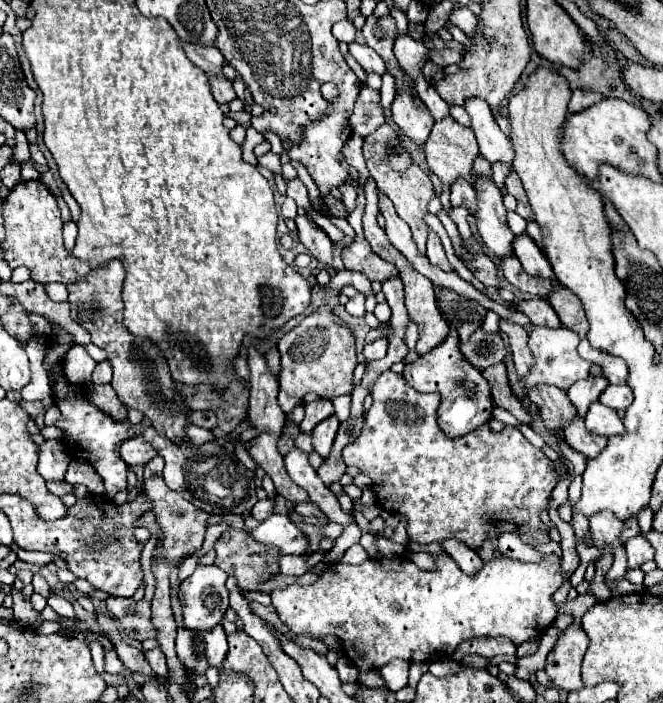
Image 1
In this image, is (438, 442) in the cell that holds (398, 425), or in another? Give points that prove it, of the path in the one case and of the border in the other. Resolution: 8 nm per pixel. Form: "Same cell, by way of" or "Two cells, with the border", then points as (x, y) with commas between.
Same cell, by way of (419, 448), (438, 444)

